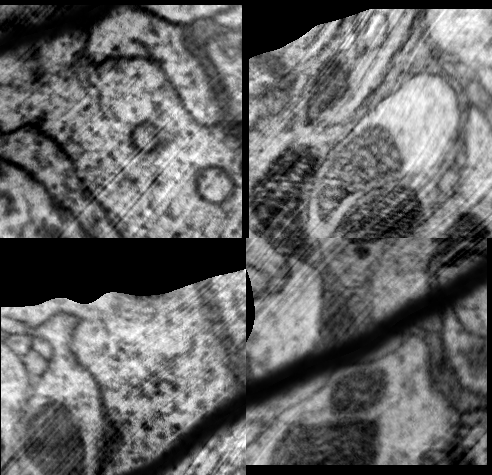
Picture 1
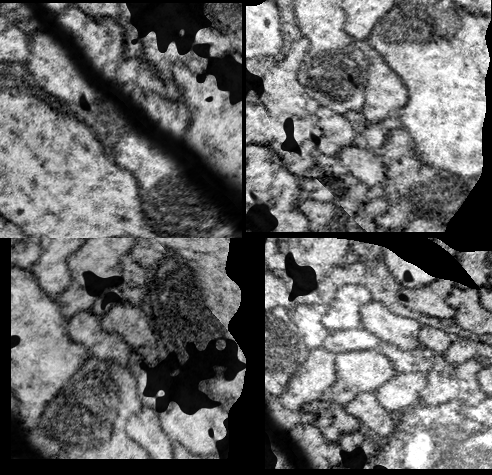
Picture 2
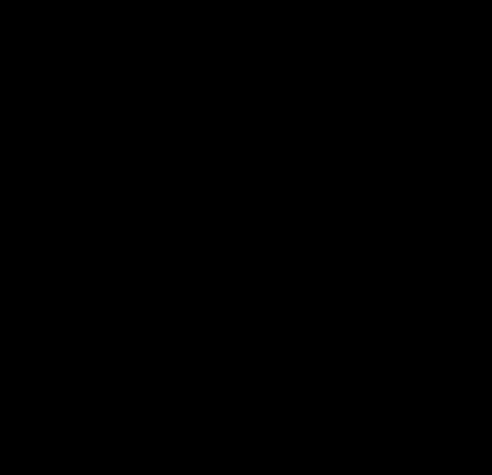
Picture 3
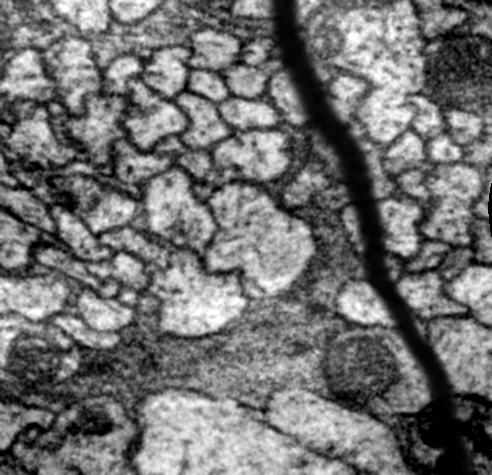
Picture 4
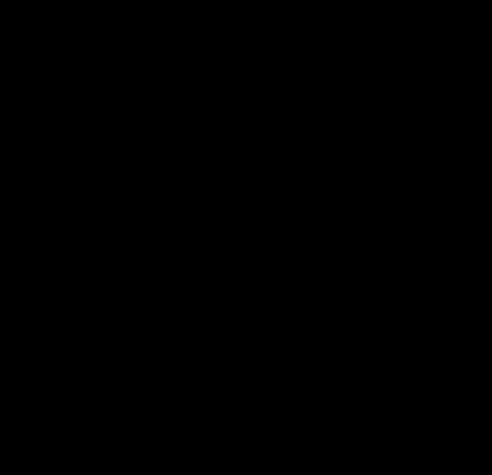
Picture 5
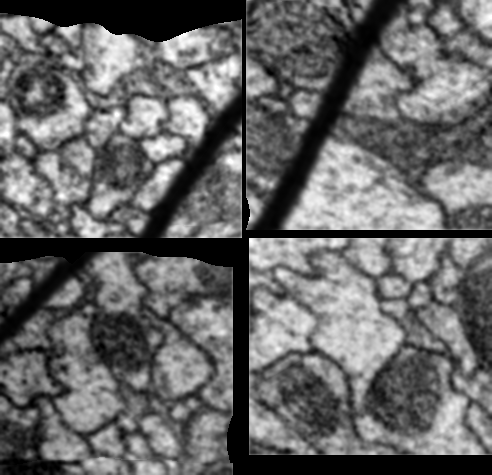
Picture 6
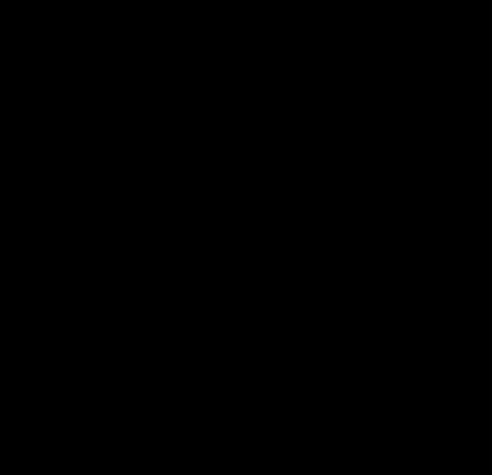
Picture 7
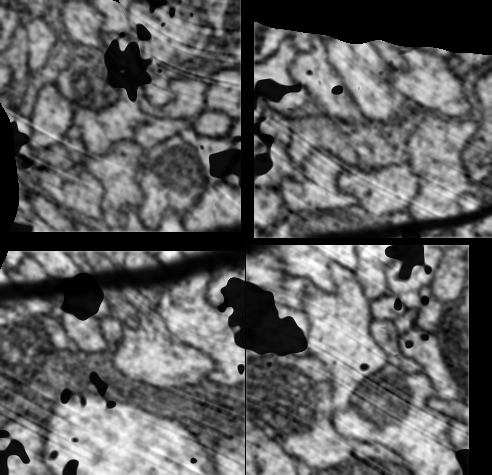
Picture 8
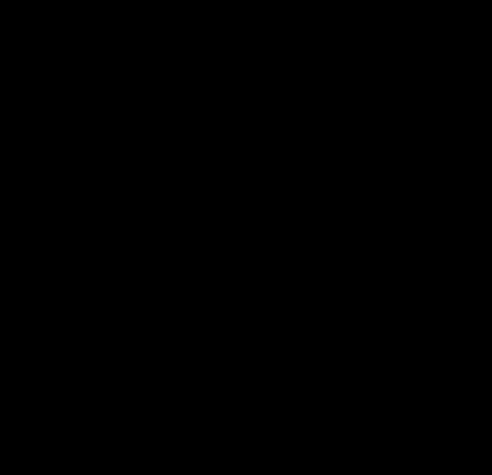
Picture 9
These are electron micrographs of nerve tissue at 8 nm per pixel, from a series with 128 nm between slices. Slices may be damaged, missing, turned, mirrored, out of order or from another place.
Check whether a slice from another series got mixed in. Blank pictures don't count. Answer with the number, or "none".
1

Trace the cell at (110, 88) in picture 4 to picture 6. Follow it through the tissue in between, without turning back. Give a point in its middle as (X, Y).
(103, 125)

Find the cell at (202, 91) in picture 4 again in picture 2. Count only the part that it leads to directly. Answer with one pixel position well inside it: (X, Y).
(342, 341)

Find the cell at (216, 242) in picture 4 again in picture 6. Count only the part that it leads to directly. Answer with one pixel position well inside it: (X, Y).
(449, 88)

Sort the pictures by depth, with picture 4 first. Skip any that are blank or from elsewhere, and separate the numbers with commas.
4, 8, 6, 2

